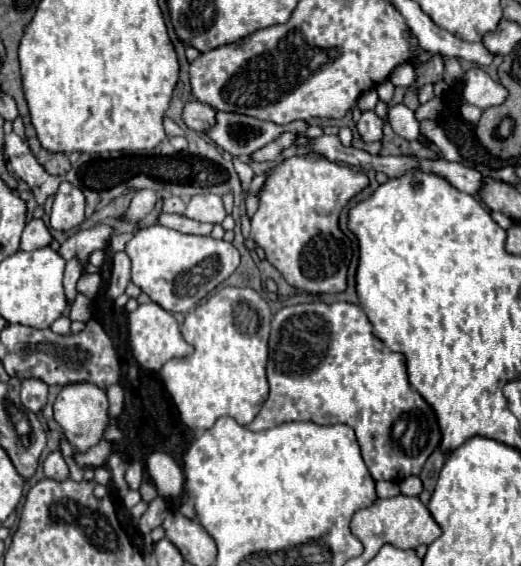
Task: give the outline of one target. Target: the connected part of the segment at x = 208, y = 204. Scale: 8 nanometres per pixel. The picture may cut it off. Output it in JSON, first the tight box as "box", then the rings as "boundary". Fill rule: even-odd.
{"box":[185,195,225,223],"boundary":[[[195,195],[191,197],[185,215],[195,221],[221,223],[225,219],[225,207],[219,195]]]}

